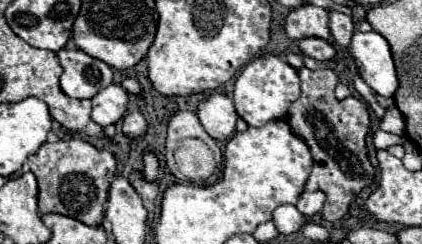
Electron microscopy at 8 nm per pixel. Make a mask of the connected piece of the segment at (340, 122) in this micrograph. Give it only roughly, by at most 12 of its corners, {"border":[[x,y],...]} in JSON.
{"border":[[301,68],[287,124],[313,156],[305,190],[341,220],[375,168],[369,110],[335,72]]}

